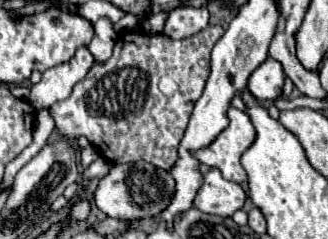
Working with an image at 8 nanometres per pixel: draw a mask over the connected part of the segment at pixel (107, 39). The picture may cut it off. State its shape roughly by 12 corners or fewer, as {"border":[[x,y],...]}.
{"border":[[99,19],[87,47],[95,63],[111,57],[117,35],[109,19]]}

